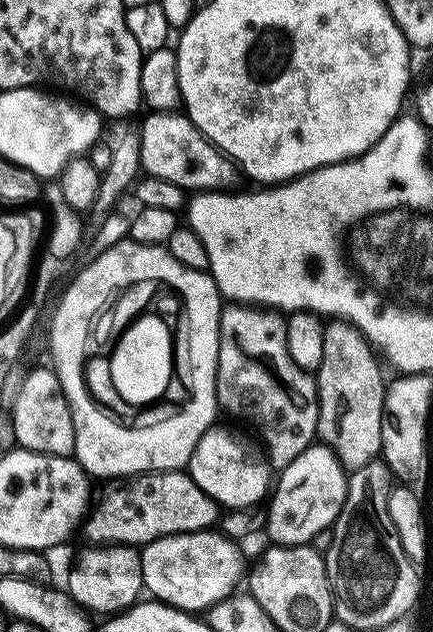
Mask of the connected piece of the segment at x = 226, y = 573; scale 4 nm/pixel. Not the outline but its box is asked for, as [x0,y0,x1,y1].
[141,531,243,613]

